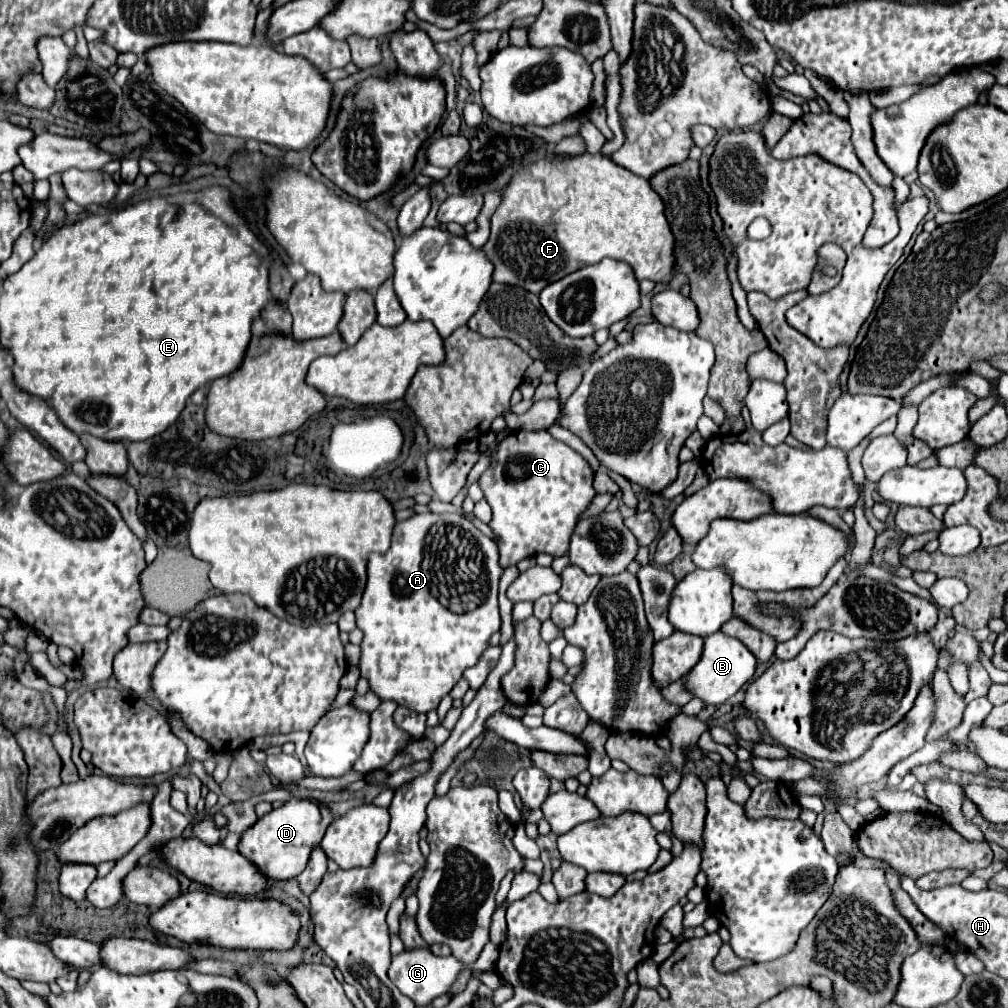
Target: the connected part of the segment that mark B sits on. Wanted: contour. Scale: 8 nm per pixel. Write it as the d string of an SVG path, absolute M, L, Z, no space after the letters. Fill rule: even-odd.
M718 631L704 639L704 651L700 655L700 661L684 677L684 687L690 695L704 701L704 705L718 705L728 701L754 675L754 669L756 669L754 655L738 639L720 635Z

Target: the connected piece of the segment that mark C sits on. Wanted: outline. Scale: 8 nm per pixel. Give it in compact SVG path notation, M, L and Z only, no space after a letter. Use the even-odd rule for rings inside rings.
M546 429L540 431L512 431L496 449L492 457L490 469L480 477L480 487L484 491L486 501L492 507L492 521L488 523L494 531L494 541L500 551L500 565L510 567L520 559L548 553L560 557L568 551L570 535L580 519L580 515L590 507L596 497L592 487L594 469L592 465L574 449L556 441Z

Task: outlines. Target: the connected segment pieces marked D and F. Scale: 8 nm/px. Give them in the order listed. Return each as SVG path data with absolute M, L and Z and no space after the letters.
M290 799L280 809L272 809L262 815L252 827L240 835L238 851L258 867L258 871L268 879L294 879L298 877L310 857L316 843L322 841L326 827L332 823L334 815L324 807L324 821L320 813L320 803L314 799Z
M584 121L580 135L586 141L588 153L578 157L548 155L548 159L518 171L504 189L504 199L492 215L490 239L482 247L494 265L492 279L498 283L524 287L538 295L548 283L554 283L556 279L562 279L580 267L600 263L604 257L612 257L632 265L638 281L650 279L654 283L670 283L676 275L674 235L668 227L662 199L650 187L648 179L626 171L606 155L590 155L600 153L602 145L606 143L596 125Z

